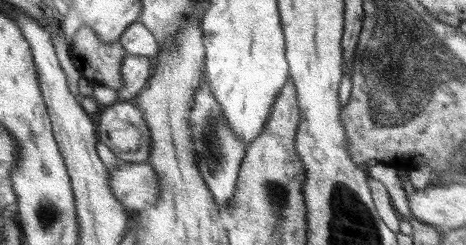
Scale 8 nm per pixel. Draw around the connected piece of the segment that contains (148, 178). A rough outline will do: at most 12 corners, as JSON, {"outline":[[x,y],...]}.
{"outline":[[148,163],[108,168],[111,193],[134,212],[158,201]]}

